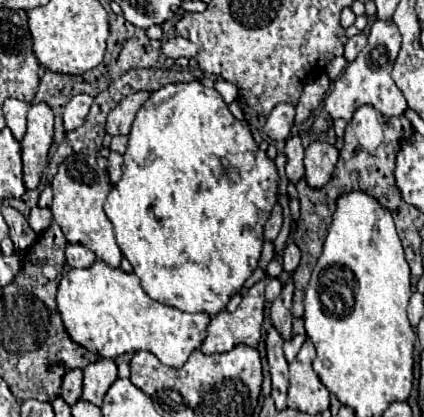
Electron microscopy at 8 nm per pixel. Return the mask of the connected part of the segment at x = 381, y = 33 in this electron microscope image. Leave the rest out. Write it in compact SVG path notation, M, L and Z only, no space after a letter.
M380 19L374 21L372 29L368 33L368 45L334 79L332 91L326 95L320 113L314 117L312 131L314 133L326 133L328 127L330 127L330 121L334 121L334 119L350 121L354 111L362 105L372 105L376 111L382 113L384 119L402 115L408 105L406 105L406 99L404 99L402 91L396 87L394 79L390 77L390 71L392 71L392 65L396 61L398 51L400 51L400 31L396 29L396 25L380 21Z

